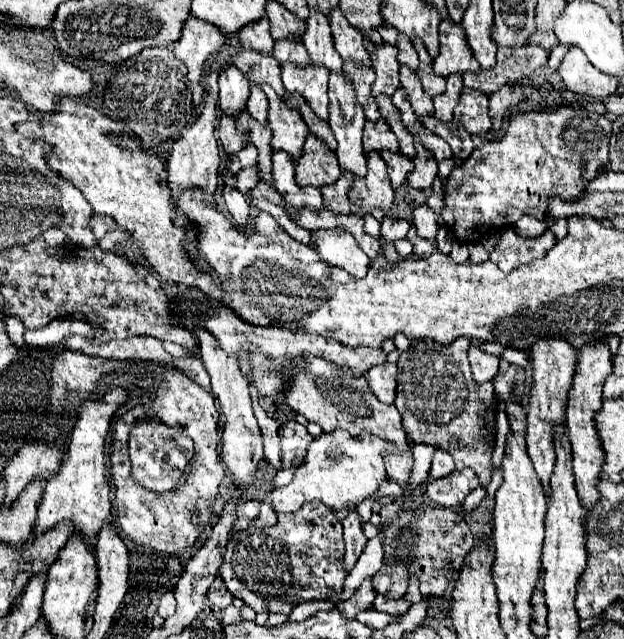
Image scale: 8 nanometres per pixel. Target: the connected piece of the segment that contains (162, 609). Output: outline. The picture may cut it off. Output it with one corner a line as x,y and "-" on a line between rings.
167,591
160,598
160,606
157,613
163,618
166,619
174,614
176,609
176,600
174,597
173,591

